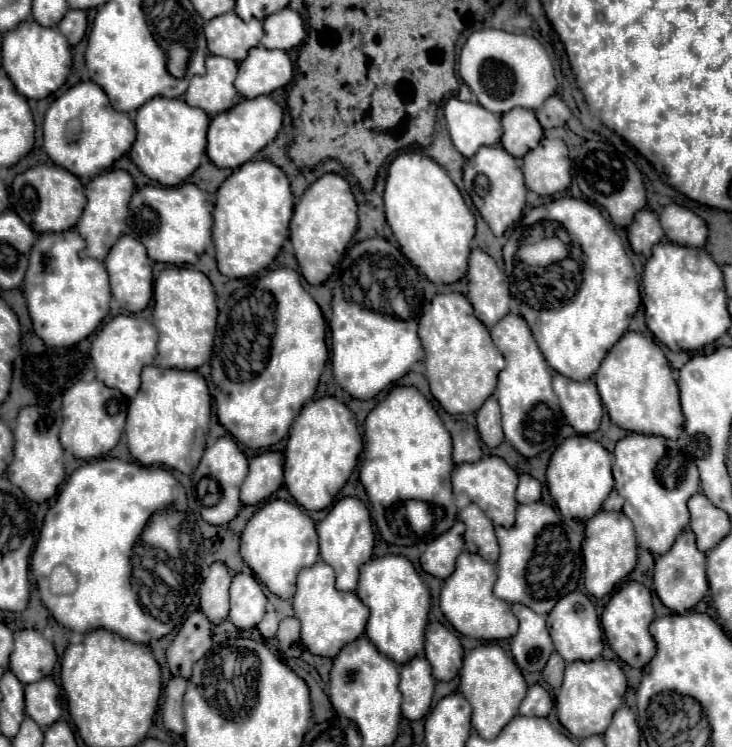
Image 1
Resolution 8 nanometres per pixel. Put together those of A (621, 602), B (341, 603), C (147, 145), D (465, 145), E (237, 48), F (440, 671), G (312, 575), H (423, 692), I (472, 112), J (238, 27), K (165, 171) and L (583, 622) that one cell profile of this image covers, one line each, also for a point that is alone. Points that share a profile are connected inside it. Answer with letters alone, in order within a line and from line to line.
A
B G
C K
D I
E J
F
H
L

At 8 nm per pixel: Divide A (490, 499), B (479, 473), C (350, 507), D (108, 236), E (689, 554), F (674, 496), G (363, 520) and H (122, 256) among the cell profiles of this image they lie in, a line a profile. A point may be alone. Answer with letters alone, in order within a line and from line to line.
A B
C G
D
E
F
H

